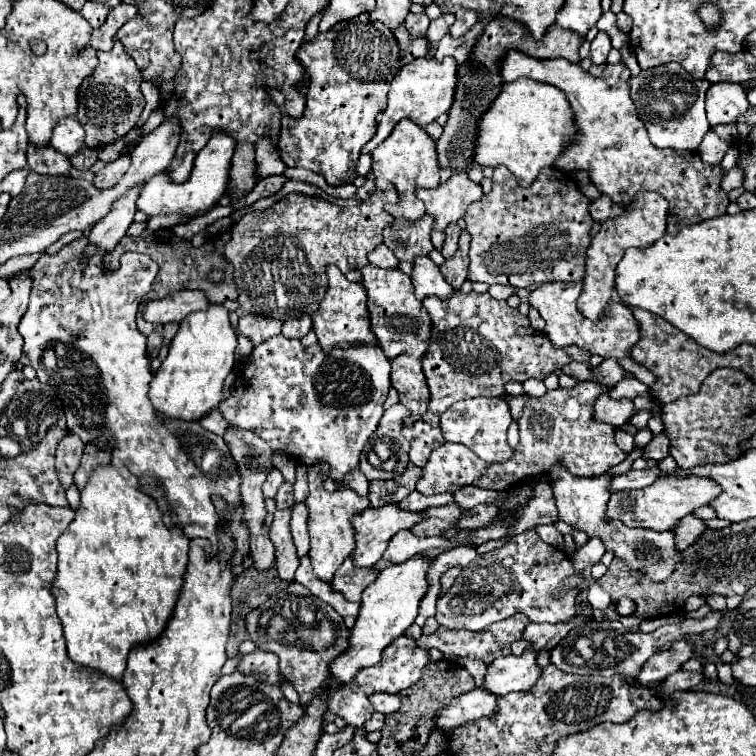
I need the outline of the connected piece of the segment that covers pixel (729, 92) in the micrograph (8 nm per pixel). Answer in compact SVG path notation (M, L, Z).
M718 82L710 84L706 92L706 114L710 126L736 122L748 110L748 98L744 86Z

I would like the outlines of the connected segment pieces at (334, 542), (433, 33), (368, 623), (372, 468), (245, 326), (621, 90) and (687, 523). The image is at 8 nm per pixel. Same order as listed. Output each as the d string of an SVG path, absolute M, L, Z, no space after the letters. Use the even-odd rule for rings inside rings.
M318 462L316 466L308 466L308 496L306 506L310 512L308 518L308 532L310 532L310 560L314 574L322 578L324 582L330 582L330 574L350 556L350 550L354 550L354 530L350 526L350 518L370 506L370 500L364 496L358 496L348 486L338 486L334 492L324 490L324 482L328 478L328 464Z
M442 14L438 20L430 22L430 28L428 28L426 36L432 42L432 46L436 46L436 42L448 32L448 28L452 26L452 22L454 22L454 14Z
M416 554L404 564L392 564L382 570L376 582L366 588L366 592L362 594L356 624L348 638L348 648L338 654L338 658L334 658L328 666L332 682L336 682L338 686L348 684L358 674L358 670L378 664L382 650L414 624L414 618L418 616L418 602L428 588L426 570L430 568L430 564L432 562L426 560L422 554Z
M394 404L388 408L376 428L376 432L368 438L364 446L364 454L360 456L360 470L368 480L388 478L388 472L400 474L408 466L408 450L406 438L402 438L400 428L404 418L410 414L406 406Z
M246 314L238 322L238 332L248 336L254 342L254 346L258 342L264 342L264 338L272 338L272 336L280 334L280 330L282 330L280 320L266 318L266 316L260 316L260 314Z
M508 50L506 56L502 58L502 66L500 66L500 76L504 82L514 80L516 76L526 76L538 82L546 82L546 84L554 84L556 88L560 88L568 102L570 108L574 112L574 126L576 126L576 136L574 142L570 142L570 146L566 146L566 150L562 150L562 154L558 156L558 160L554 162L554 166L558 170L570 172L570 170L586 170L590 174L590 180L594 182L594 186L610 196L614 202L628 206L634 196L640 190L652 190L662 194L670 208L668 208L668 234L676 234L680 228L690 226L690 224L698 224L702 220L708 218L716 218L726 214L726 206L730 204L728 194L720 190L720 182L722 182L722 168L720 166L706 166L698 152L692 150L658 150L648 134L646 128L642 126L642 120L634 114L634 104L630 102L630 94L628 94L628 78L630 78L630 70L620 62L620 64L606 64L604 72L600 76L592 76L588 72L584 72L580 68L580 64L568 62L564 58L554 58L554 60L540 60L540 58L532 58L528 54L520 54L518 50Z
M688 514L686 518L682 518L682 522L678 522L678 526L672 528L674 538L676 538L676 548L686 550L686 546L692 546L694 540L698 538L698 534L702 534L704 530L706 530L704 520Z

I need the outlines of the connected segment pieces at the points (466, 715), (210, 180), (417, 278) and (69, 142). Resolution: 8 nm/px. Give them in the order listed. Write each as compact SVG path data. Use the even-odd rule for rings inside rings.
M474 688L472 692L454 698L448 706L442 706L434 716L434 722L438 728L452 730L466 722L480 720L484 716L494 714L494 708L496 708L494 694L486 694L484 690Z
M214 130L208 144L194 158L194 168L192 168L188 180L182 184L176 184L176 182L172 182L172 178L166 170L162 170L160 174L154 174L142 188L142 194L136 202L138 210L142 210L150 218L158 216L158 214L172 214L172 212L196 216L196 214L202 214L206 210L212 210L216 206L216 202L226 192L230 158L234 154L234 146L236 146L236 140L230 134L226 134L222 130Z
M416 256L412 262L412 284L414 284L414 294L418 300L426 296L438 296L438 298L448 298L454 288L442 278L440 268L428 258L428 256Z
M70 116L70 118L62 118L54 130L52 130L52 138L50 138L50 144L66 154L66 156L72 156L76 154L78 150L84 148L84 130L80 126L80 122L76 120L76 116Z

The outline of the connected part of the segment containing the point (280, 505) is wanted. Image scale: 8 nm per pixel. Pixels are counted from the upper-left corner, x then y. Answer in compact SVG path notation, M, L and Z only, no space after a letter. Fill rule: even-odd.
M284 482L276 494L276 508L278 510L288 510L294 502L294 490L292 490L292 484L290 482ZM282 486L290 486L290 488L282 488Z

